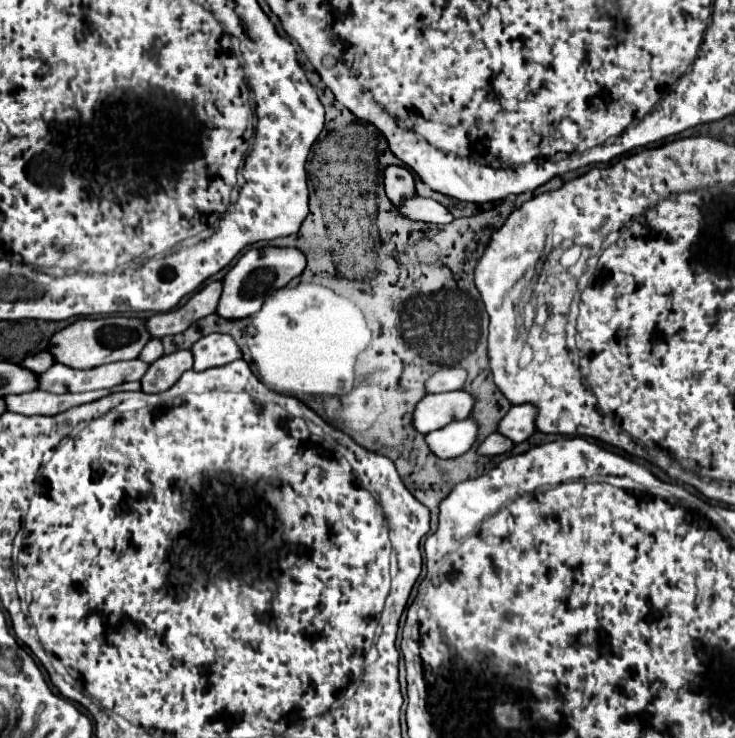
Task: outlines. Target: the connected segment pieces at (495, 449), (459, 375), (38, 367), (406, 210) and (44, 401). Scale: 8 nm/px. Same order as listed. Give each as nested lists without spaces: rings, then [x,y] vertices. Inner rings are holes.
[[[493,433],[489,435],[481,445],[479,445],[479,453],[481,455],[499,455],[499,453],[507,453],[515,447],[515,443],[511,439],[507,439],[505,435],[499,435],[499,433]]]
[[[445,367],[437,371],[433,377],[427,381],[427,391],[429,393],[443,393],[443,391],[455,391],[461,389],[467,381],[467,371],[461,367]]]
[[[43,351],[43,353],[37,353],[37,355],[27,357],[21,365],[23,365],[23,367],[29,367],[31,371],[43,373],[43,371],[47,371],[53,363],[55,363],[55,357],[53,357],[49,351]]]
[[[413,197],[403,201],[397,207],[405,217],[415,219],[415,221],[425,221],[425,223],[437,223],[437,225],[445,225],[453,221],[451,211],[437,203],[435,199],[423,199],[423,197]]]
[[[139,381],[121,383],[121,385],[111,387],[111,389],[99,389],[99,391],[87,391],[87,393],[55,395],[55,393],[37,389],[37,391],[25,393],[25,395],[7,395],[5,401],[7,401],[7,409],[15,411],[19,415],[57,415],[57,413],[63,413],[71,407],[101,399],[107,393],[113,393],[113,391],[137,391],[137,389],[141,389]]]

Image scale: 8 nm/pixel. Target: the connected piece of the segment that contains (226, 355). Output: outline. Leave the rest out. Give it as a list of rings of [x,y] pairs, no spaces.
[[[211,333],[201,337],[191,351],[195,357],[195,365],[193,365],[195,371],[203,371],[209,367],[243,359],[239,345],[233,341],[231,335],[225,335],[225,333]]]

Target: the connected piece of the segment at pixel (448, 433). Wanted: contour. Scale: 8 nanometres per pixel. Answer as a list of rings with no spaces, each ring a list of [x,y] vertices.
[[[473,417],[453,421],[447,427],[427,433],[429,449],[441,459],[453,459],[471,449],[479,435],[479,423]]]

